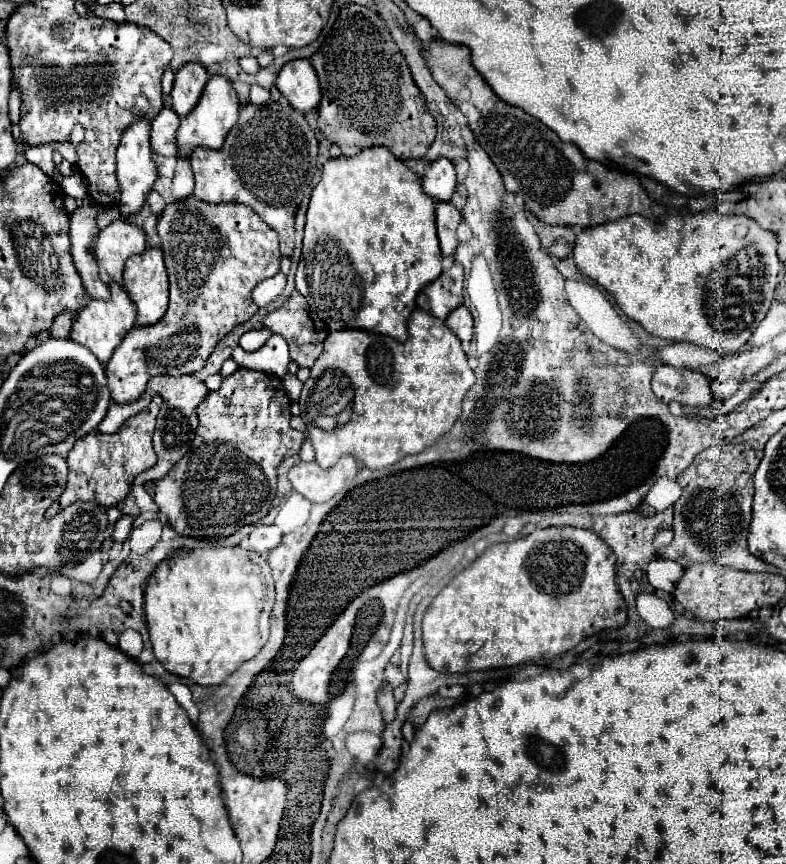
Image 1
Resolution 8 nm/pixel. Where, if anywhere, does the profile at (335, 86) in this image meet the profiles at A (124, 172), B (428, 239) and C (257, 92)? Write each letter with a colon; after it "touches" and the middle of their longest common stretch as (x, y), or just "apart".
A: apart
B: touches (375, 146)
C: apart

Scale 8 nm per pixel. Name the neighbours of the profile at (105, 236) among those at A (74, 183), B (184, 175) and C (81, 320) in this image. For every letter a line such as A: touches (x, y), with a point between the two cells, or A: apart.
A: apart
B: apart
C: touches (116, 283)

